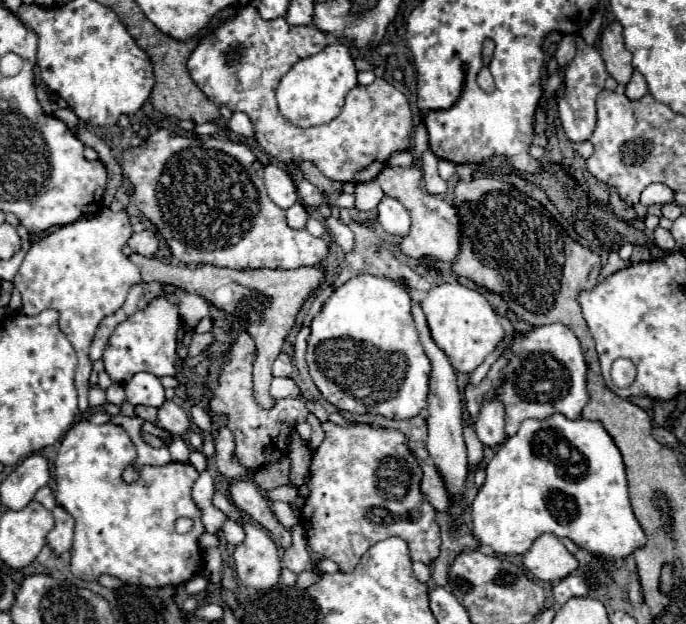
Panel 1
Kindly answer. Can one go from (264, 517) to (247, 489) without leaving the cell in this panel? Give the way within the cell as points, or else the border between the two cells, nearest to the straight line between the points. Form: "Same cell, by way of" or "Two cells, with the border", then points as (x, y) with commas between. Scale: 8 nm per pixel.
Same cell, by way of (261, 519)

